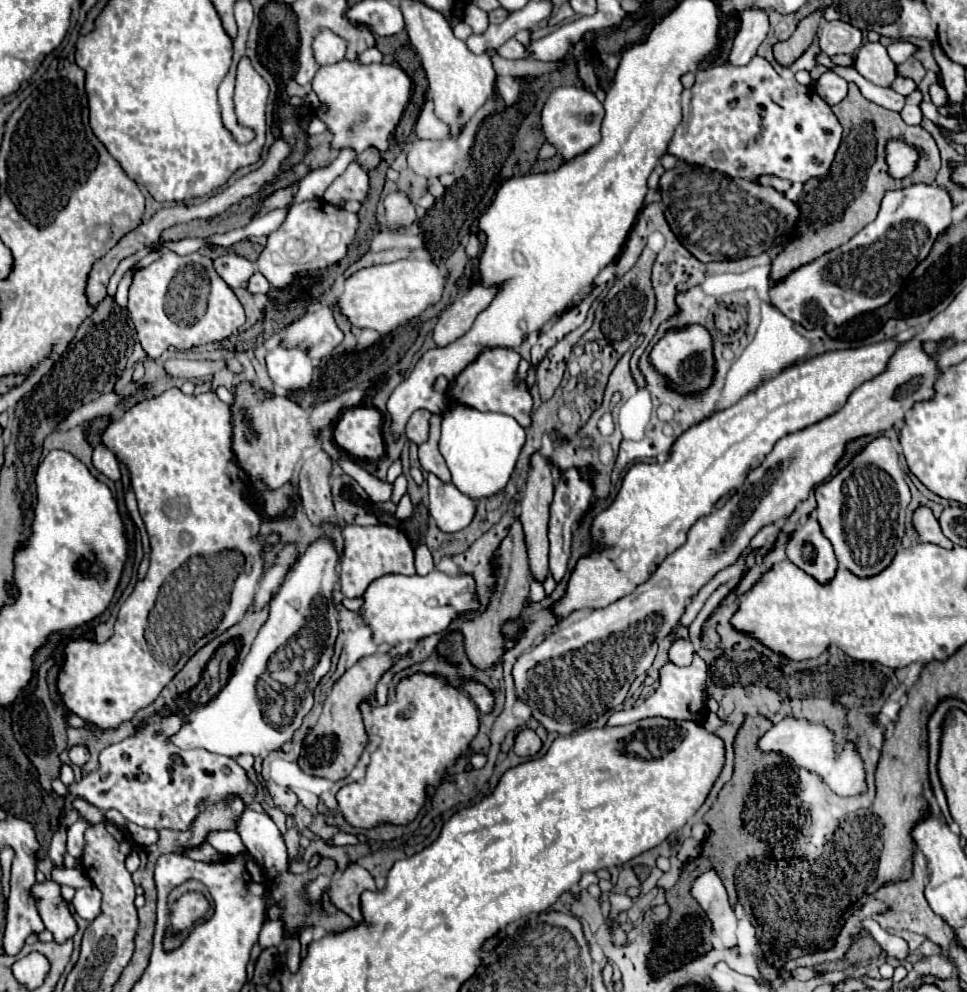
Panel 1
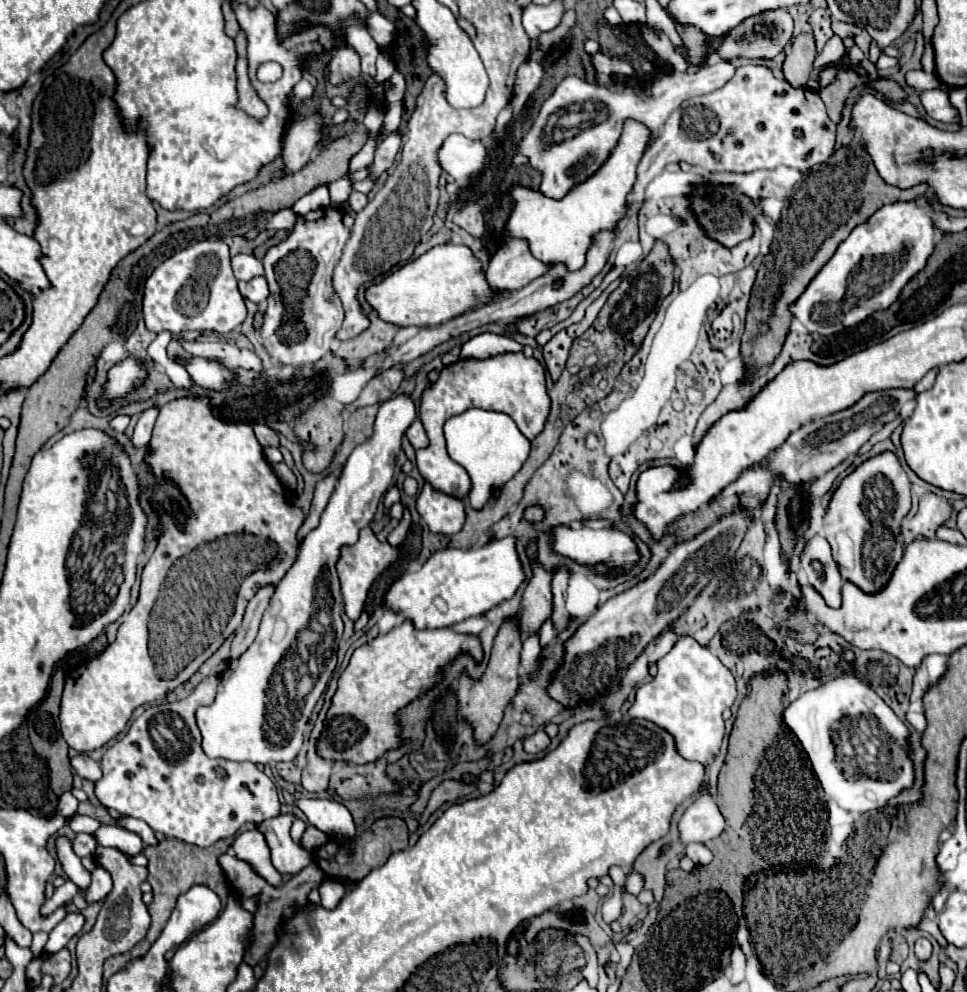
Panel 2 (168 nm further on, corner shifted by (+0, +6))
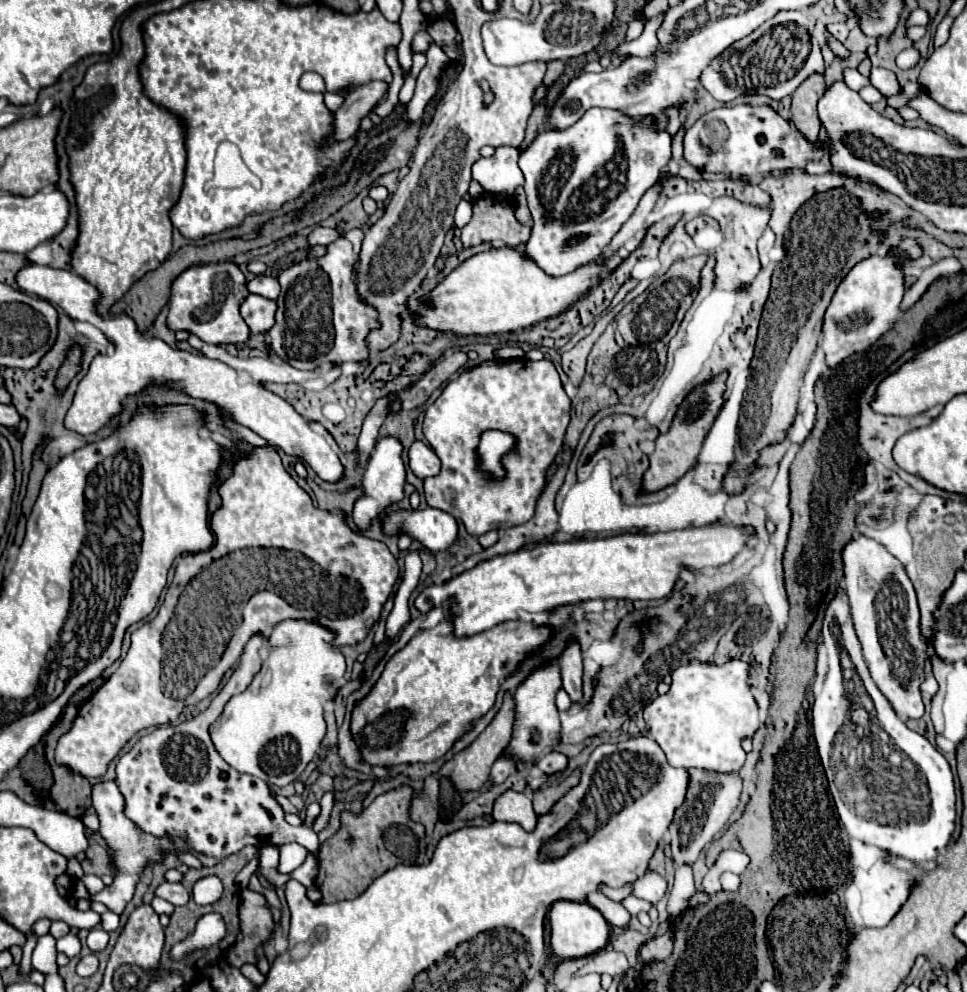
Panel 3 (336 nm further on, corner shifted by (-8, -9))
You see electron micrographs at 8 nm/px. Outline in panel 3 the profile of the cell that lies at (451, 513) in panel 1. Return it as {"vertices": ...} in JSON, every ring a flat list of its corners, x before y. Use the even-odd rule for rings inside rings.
{"vertices":[[436,508,388,512,384,518,384,534,408,532,414,540,422,542,430,552,442,552,458,538,458,522,448,512]]}

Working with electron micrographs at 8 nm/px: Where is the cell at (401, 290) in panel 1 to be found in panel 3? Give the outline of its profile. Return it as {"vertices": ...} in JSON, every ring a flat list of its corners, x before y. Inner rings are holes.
{"vertices":[[512,248,488,250,464,260,442,282,438,282,428,292,428,300,418,302,418,312,412,314,414,324,454,336,518,332,572,308,600,282,602,270,602,262,588,262,572,274,550,278,522,252]]}

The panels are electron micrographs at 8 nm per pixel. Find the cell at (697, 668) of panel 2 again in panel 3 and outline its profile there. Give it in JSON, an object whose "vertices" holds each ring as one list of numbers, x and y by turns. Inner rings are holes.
{"vertices":[[690,660,672,672,670,690,644,708,648,736,660,744,672,766,708,772,738,772,742,768,746,752,740,740,752,736,760,726,746,678,746,664,740,660,730,660,724,666]]}

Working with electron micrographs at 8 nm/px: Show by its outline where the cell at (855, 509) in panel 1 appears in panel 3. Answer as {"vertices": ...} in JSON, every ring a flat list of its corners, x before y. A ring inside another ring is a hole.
{"vertices":[[854,536,846,544,842,564,852,620,876,686,890,700,898,716,920,718,924,714,920,684,924,682,926,644,920,636,918,602,906,568,882,544,868,536]]}

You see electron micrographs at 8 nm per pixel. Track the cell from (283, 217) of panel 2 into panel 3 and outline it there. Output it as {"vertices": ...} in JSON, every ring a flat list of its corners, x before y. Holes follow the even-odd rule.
{"vertices":[[224,260,214,264,194,264,194,268,186,268,186,272,182,272,182,276,172,284,166,324,174,332,188,330,206,344,242,346,250,336,250,328,246,328,246,322,238,312,246,296,246,278,236,262]]}

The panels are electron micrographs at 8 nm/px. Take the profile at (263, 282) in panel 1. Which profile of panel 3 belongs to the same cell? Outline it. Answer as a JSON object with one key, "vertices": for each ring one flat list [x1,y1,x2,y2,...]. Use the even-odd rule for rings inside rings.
{"vertices":[[250,294,240,306,240,314,246,320,246,324,250,326,250,332,262,334,262,332,268,332,274,326,276,302,266,300,264,296]]}

